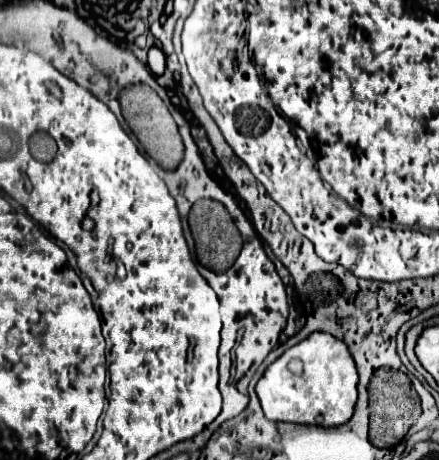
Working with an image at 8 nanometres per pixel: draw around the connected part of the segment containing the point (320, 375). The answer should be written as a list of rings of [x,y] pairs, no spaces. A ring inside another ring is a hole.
[[[312,333],[308,339],[288,349],[266,369],[264,377],[256,385],[256,393],[260,397],[264,415],[270,421],[314,425],[320,417],[322,427],[338,427],[350,421],[354,413],[358,399],[356,385],[358,371],[348,347],[328,333]],[[292,359],[294,363],[300,363],[300,367],[294,371],[288,365]]]

